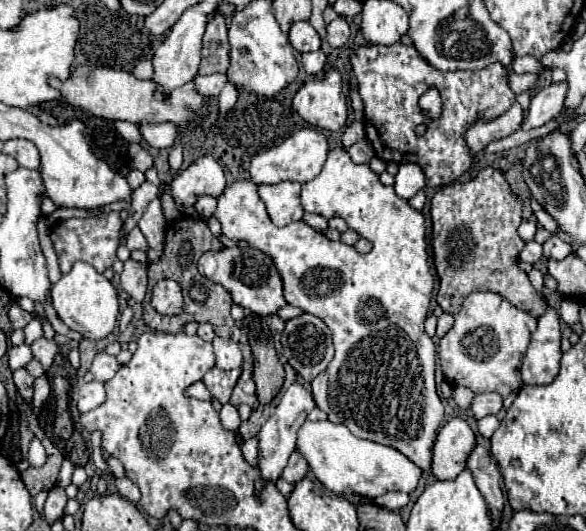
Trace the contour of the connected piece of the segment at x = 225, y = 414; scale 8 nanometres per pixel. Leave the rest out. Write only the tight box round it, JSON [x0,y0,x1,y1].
[219,403,241,431]

